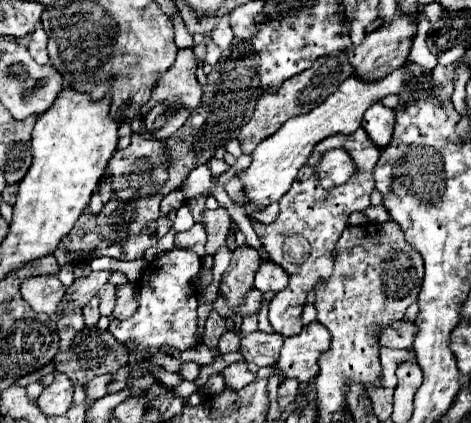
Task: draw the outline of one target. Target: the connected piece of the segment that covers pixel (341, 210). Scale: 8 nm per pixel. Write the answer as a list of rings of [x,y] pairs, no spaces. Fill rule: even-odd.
[[[358,128],[354,134],[348,134],[348,136],[340,134],[340,136],[322,140],[318,148],[312,152],[312,156],[308,158],[308,162],[300,168],[298,178],[292,184],[292,188],[280,198],[282,210],[276,222],[272,224],[256,222],[254,224],[254,230],[262,246],[268,250],[270,260],[278,264],[290,276],[288,286],[280,290],[268,304],[268,322],[278,334],[282,336],[300,334],[304,326],[300,316],[306,304],[306,294],[314,290],[318,282],[326,280],[332,274],[334,244],[340,238],[342,230],[348,226],[348,216],[354,210],[366,210],[370,206],[370,194],[374,190],[372,168],[376,166],[378,158],[380,158],[380,148],[376,148],[370,142],[368,134],[362,128]],[[328,148],[344,148],[344,152],[348,152],[356,160],[356,168],[360,168],[360,172],[356,172],[356,176],[352,176],[352,180],[348,180],[344,186],[340,184],[336,188],[324,190],[318,182],[316,166],[320,162],[322,152],[326,152]]]

